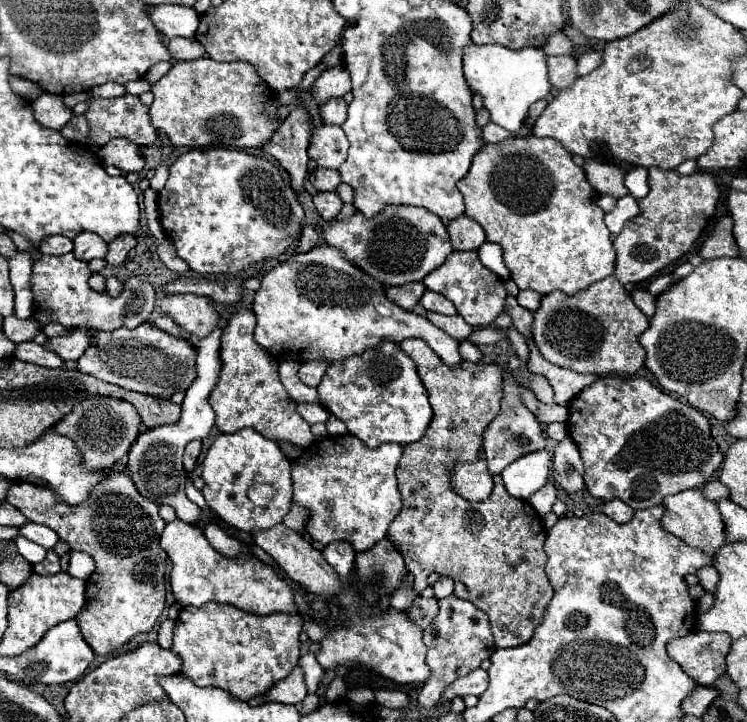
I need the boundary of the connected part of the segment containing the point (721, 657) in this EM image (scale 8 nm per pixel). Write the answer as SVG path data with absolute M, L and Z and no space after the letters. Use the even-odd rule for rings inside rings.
M695 630L683 638L675 638L667 646L667 652L683 668L683 672L687 672L697 684L711 686L725 672L725 656L729 654L729 648L731 648L731 638L727 634L711 634Z

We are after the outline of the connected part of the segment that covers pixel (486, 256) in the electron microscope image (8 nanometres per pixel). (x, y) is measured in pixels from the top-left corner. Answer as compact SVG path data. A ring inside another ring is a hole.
M485 241L478 249L478 257L501 280L507 280L511 276L511 272L507 270L507 266L503 262L503 248L499 248L498 244Z

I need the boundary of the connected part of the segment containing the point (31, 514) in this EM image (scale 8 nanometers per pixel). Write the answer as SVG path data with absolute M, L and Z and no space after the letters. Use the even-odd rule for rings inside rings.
M111 472L91 490L87 502L81 502L79 506L69 506L63 500L55 498L53 490L29 482L15 482L7 492L7 502L13 504L23 516L31 518L33 522L39 522L55 530L59 538L71 546L71 550L87 552L95 560L97 568L87 580L87 606L77 614L83 638L89 642L95 654L103 656L111 654L119 650L125 642L129 642L133 636L149 632L155 626L157 618L165 608L165 594L167 594L165 592L167 554L159 546L165 522L159 516L159 506L141 496L127 474Z

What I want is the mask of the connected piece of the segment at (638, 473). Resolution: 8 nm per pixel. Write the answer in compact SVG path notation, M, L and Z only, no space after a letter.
M643 376L597 378L583 394L577 394L577 398L569 402L567 426L585 464L587 490L601 500L619 498L633 510L657 506L657 494L665 498L683 490L701 488L723 462L723 454L711 436L707 418L693 406L681 404L671 394L665 394Z

